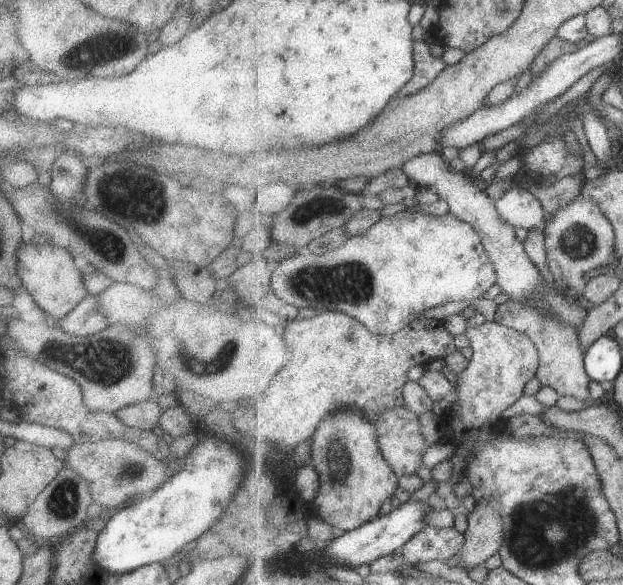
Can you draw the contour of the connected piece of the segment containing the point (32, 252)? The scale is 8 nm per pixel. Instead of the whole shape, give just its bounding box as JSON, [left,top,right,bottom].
[16,242,88,322]

